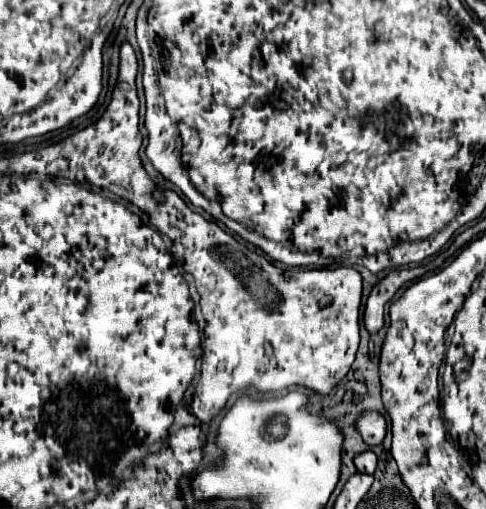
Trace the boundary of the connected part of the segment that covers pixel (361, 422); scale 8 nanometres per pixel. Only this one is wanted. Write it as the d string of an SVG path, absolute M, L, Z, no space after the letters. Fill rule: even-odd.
M362 411L356 419L356 429L360 431L366 445L380 445L386 435L386 421L376 411Z

